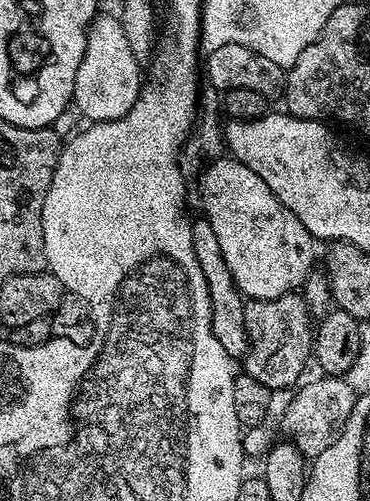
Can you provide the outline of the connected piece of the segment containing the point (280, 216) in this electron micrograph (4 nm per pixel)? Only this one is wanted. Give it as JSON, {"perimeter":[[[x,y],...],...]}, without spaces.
{"perimeter":[[[223,155],[212,166],[210,164],[200,173],[200,205],[204,208],[203,220],[214,227],[214,235],[218,235],[218,245],[222,247],[222,259],[226,259],[226,267],[230,267],[230,275],[234,283],[240,288],[245,298],[253,301],[269,301],[278,299],[282,295],[299,290],[308,274],[313,272],[316,261],[316,238],[302,227],[298,215],[290,211],[262,183],[262,178],[254,175],[246,163],[236,160],[231,155]]]}

